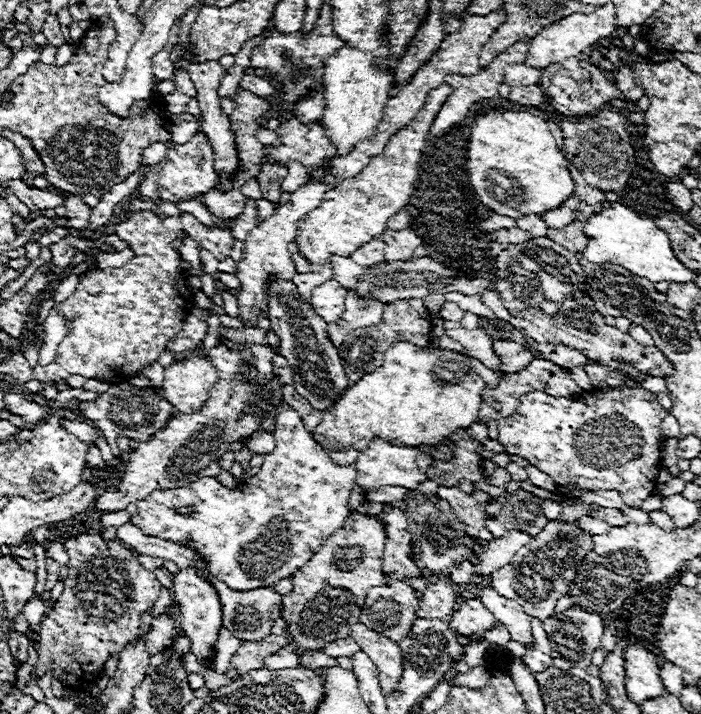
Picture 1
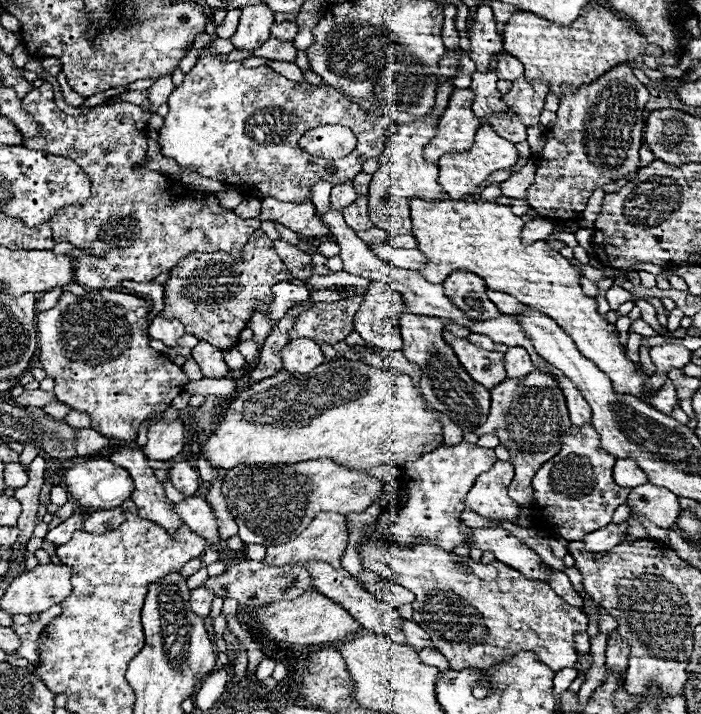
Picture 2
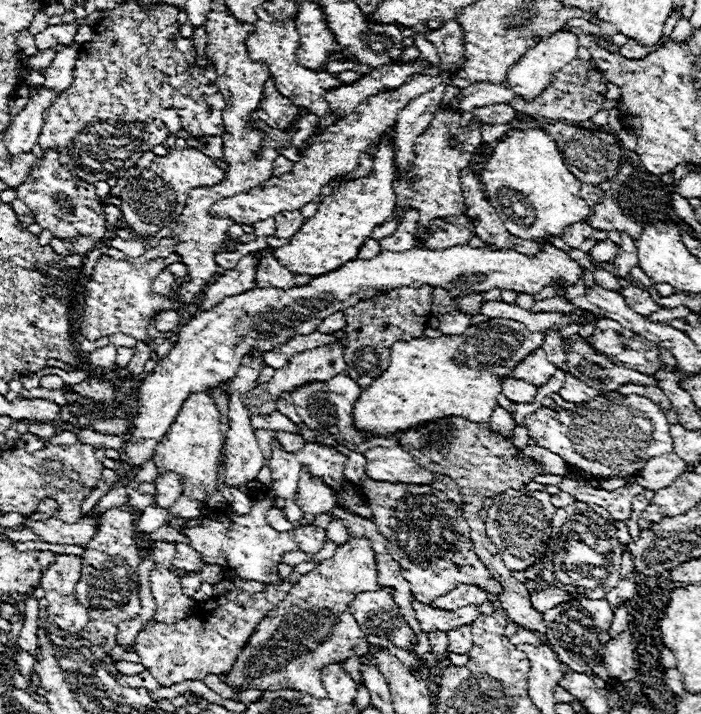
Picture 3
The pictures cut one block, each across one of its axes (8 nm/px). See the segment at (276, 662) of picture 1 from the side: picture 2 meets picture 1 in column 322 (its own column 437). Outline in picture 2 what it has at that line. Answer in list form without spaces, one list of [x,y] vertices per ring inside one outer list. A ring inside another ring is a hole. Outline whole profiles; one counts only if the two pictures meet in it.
[[[378,522],[362,530],[360,544],[356,546],[362,566],[382,578],[400,582],[416,594],[412,620],[430,634],[436,648],[448,658],[454,670],[488,670],[520,650],[536,652],[554,672],[574,668],[578,654],[572,636],[586,630],[588,616],[556,596],[546,582],[526,580],[518,570],[498,560],[482,564],[446,552],[430,540],[422,540],[414,546],[380,540],[374,536],[376,530]]]

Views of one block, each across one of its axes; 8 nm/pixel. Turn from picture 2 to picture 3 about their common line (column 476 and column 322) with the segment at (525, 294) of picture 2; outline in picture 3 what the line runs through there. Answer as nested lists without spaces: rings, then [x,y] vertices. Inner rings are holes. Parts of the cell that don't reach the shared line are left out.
[[[382,138],[374,156],[374,168],[368,178],[350,180],[340,188],[334,188],[332,194],[322,196],[318,202],[318,212],[308,218],[302,228],[290,238],[288,246],[276,248],[274,256],[290,268],[294,274],[320,276],[332,270],[338,270],[342,264],[356,260],[356,254],[372,230],[388,222],[396,210],[396,192],[394,192],[394,150]]]

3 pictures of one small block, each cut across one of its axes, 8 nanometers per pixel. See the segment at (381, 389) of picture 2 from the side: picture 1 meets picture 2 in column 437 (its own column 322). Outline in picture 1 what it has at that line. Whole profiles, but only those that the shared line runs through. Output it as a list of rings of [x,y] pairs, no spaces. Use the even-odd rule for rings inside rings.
[[[398,342],[390,350],[384,352],[384,364],[372,372],[362,376],[356,384],[348,386],[340,400],[324,410],[322,422],[312,430],[314,440],[322,444],[326,450],[358,450],[368,448],[372,438],[382,438],[394,446],[418,448],[418,446],[436,446],[442,438],[452,436],[456,430],[466,430],[470,424],[478,420],[478,410],[482,404],[482,388],[486,382],[476,374],[470,360],[464,354],[438,350],[432,346],[420,348],[410,342]]]

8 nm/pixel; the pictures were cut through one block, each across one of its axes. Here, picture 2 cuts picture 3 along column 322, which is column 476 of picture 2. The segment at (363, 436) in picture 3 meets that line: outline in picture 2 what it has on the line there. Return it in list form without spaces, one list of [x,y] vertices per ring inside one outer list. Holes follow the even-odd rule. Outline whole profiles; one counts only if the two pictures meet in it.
[[[406,310],[400,318],[402,338],[404,338],[404,356],[410,362],[420,364],[422,368],[422,380],[420,380],[420,392],[426,398],[426,402],[448,416],[456,426],[460,426],[464,432],[474,432],[486,422],[488,408],[490,408],[490,390],[482,384],[474,382],[468,372],[458,364],[458,358],[454,356],[450,344],[442,340],[442,328],[444,324],[434,318],[426,316],[414,316]]]

